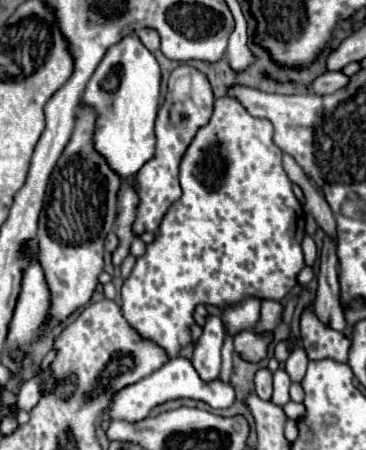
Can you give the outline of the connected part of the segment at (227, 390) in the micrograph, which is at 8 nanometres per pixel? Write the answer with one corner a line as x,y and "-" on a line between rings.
175,356
167,364
163,364
159,370
155,370
151,376
145,376
143,380
129,384
127,388
121,388
113,398
109,408
105,410
111,420
127,420
127,422
139,422
149,416
149,412
167,402
167,400
177,400
177,398
193,398
193,400
203,400
211,408
229,408
235,400
235,390
231,384
225,384
221,380
211,380
205,382
193,368
189,358

